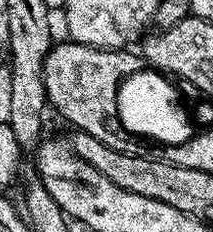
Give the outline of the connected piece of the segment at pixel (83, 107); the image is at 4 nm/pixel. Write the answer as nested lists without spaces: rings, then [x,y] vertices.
[[[70,40],[62,41],[52,45],[43,62],[48,105],[73,124],[74,129],[85,131],[107,147],[130,150],[131,135],[118,116],[116,94],[122,80],[148,67],[146,58],[129,48],[105,50]]]

